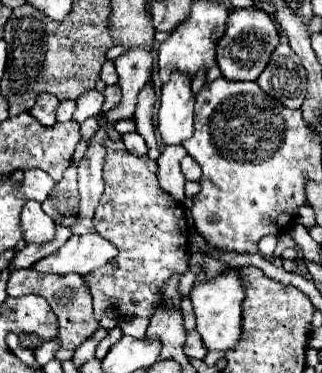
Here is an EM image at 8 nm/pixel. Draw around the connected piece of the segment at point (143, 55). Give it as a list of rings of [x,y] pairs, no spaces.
[[[132,49],[130,53],[124,53],[118,59],[114,59],[114,67],[116,67],[116,73],[120,79],[118,85],[122,89],[122,99],[114,109],[104,113],[104,119],[108,125],[114,125],[122,119],[134,117],[138,93],[150,79],[152,51]]]

